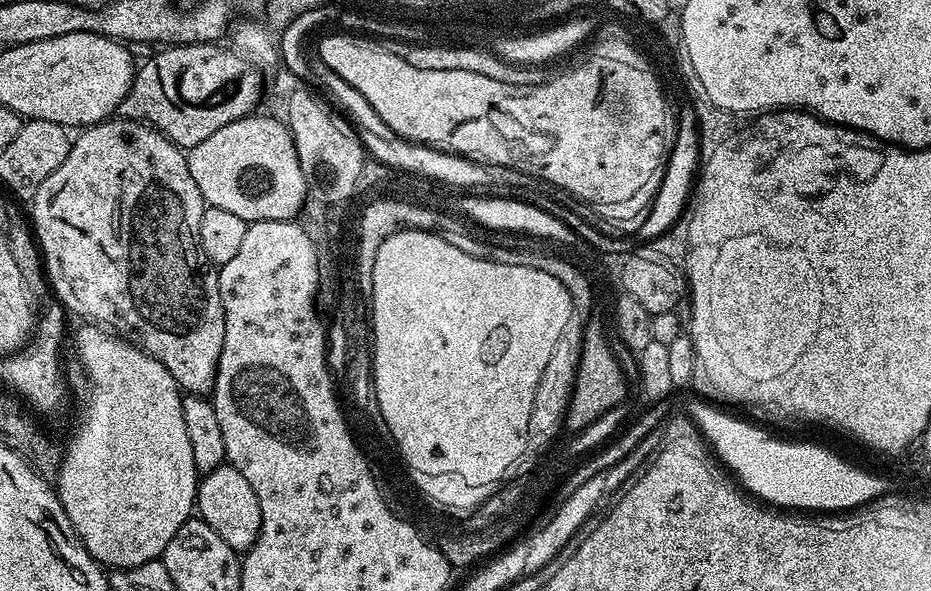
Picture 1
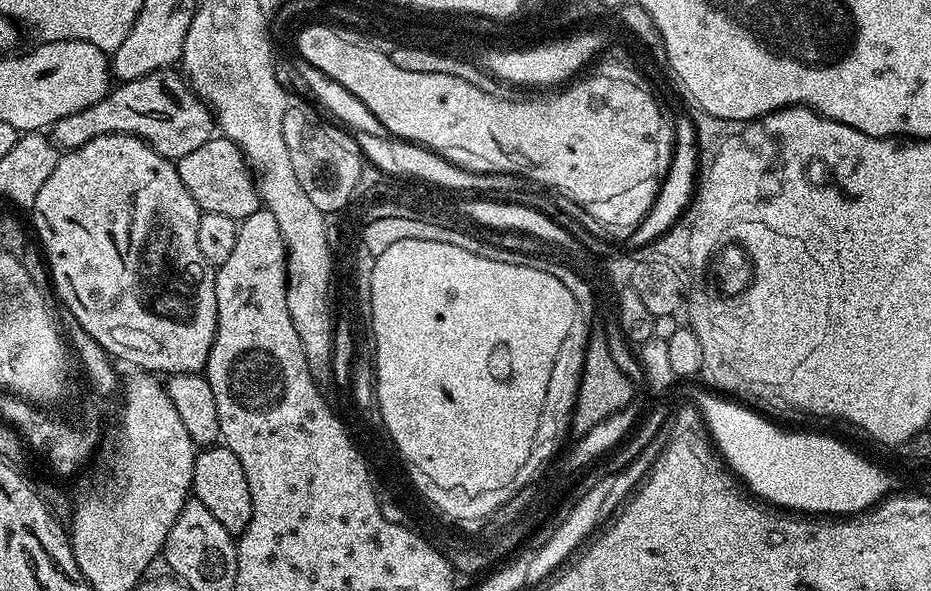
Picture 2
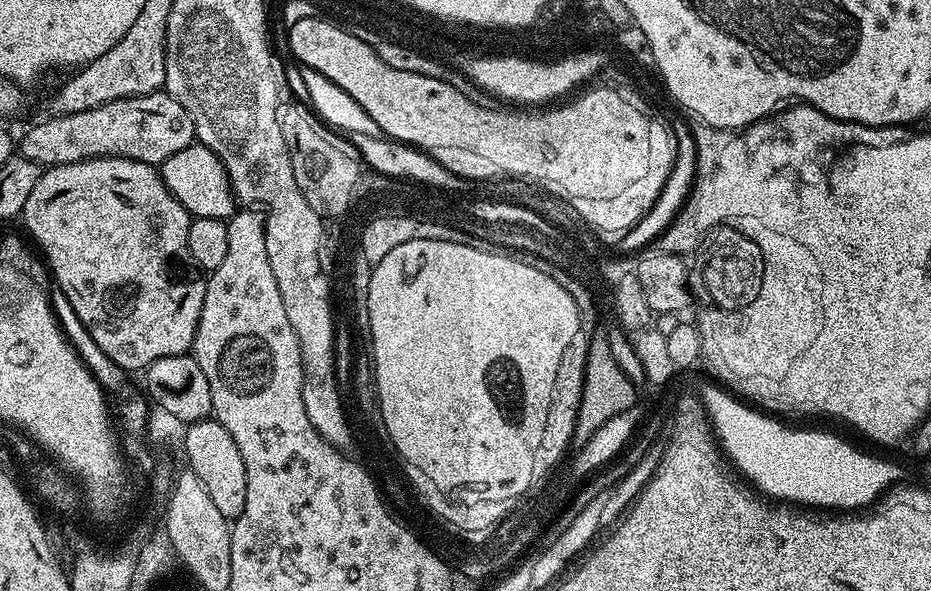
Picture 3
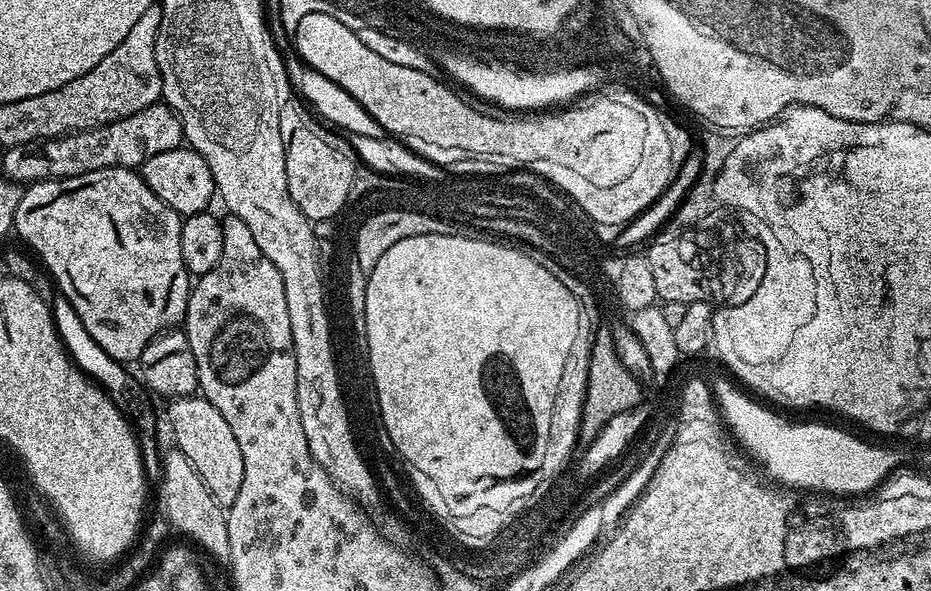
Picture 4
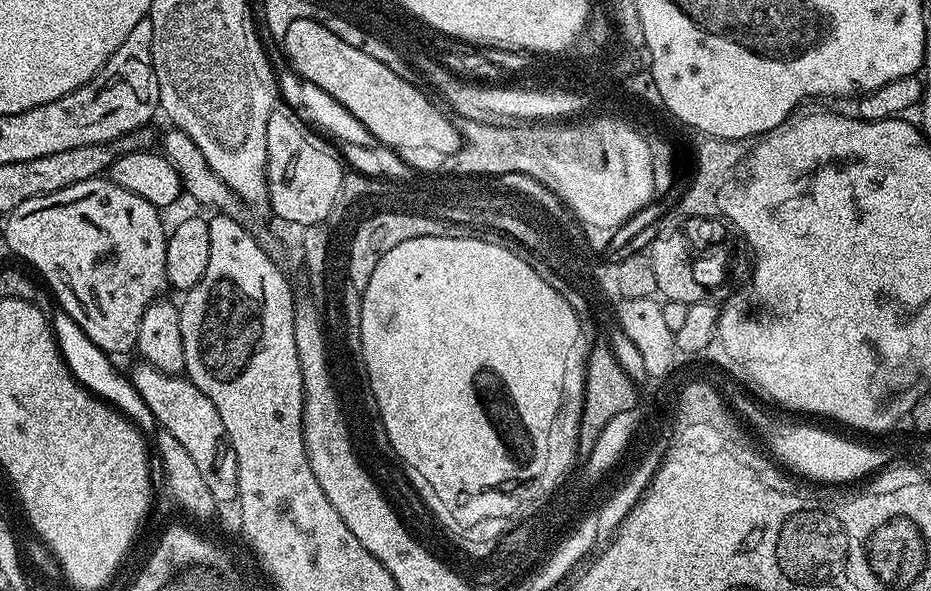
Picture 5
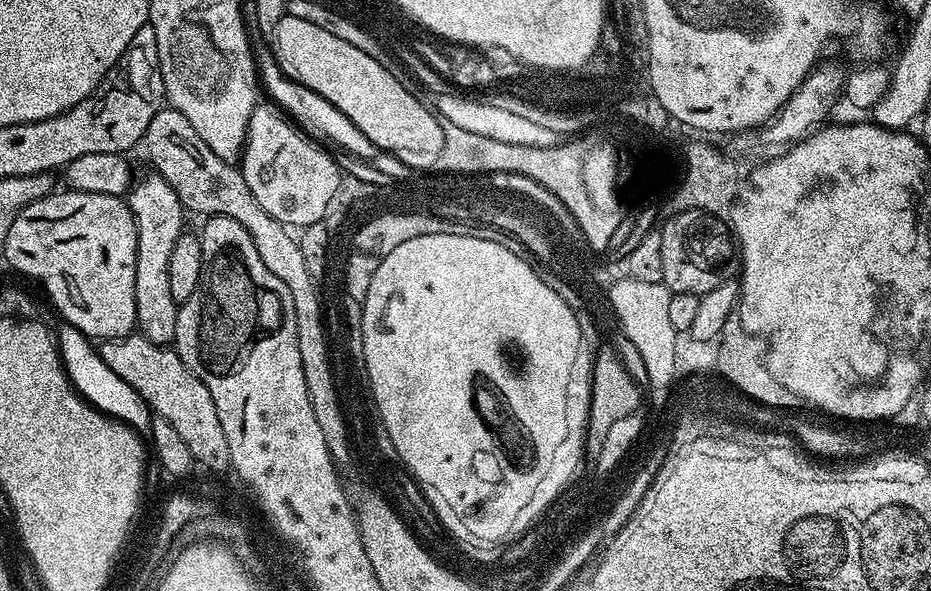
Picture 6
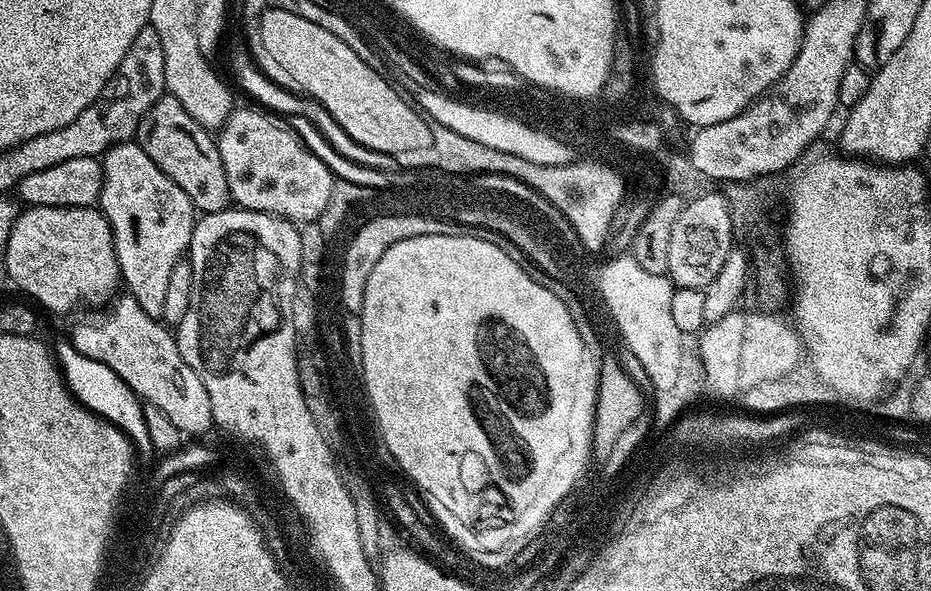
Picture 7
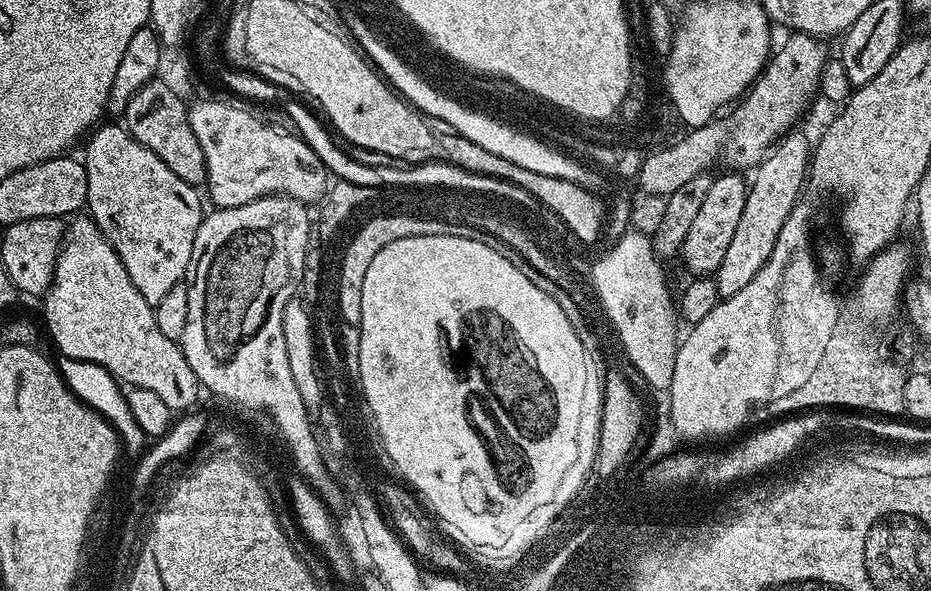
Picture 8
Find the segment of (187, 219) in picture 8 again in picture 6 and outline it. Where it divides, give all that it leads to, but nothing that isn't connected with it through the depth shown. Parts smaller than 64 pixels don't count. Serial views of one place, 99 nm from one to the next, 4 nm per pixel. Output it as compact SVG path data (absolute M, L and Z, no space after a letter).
M147 174L133 183L126 196L128 209L136 218L136 269L134 270L134 306L139 335L155 344L171 345L176 338L179 307L170 294L170 250L185 231L186 210L180 205L178 194L160 176Z

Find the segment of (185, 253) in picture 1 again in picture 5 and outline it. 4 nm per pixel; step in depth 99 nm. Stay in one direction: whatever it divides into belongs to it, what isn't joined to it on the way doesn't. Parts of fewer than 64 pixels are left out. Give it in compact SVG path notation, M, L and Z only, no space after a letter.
M97 178L74 182L74 186L66 186L66 190L22 202L22 206L7 213L4 240L18 259L29 264L29 269L37 268L44 275L43 283L50 289L55 303L57 300L62 311L74 318L90 342L109 354L131 353L136 347L138 326L146 314L146 306L161 299L165 295L164 288L169 287L166 270L168 232L160 216L161 209L146 202L146 198L130 194L122 186L113 184L111 179Z

